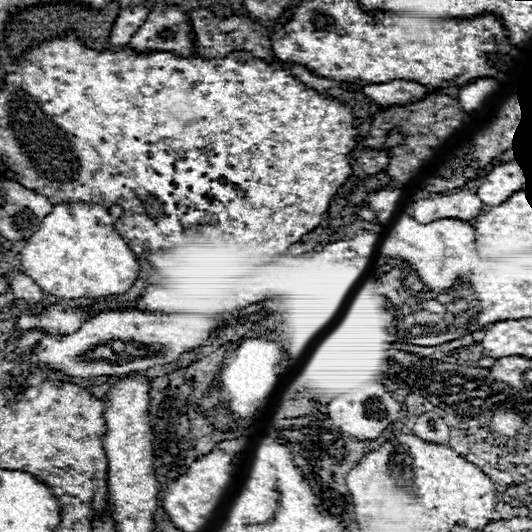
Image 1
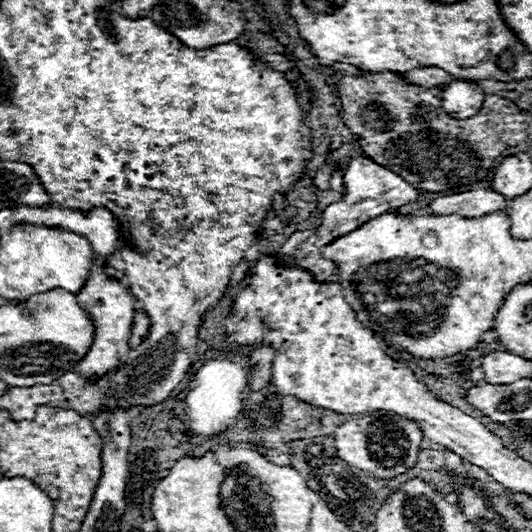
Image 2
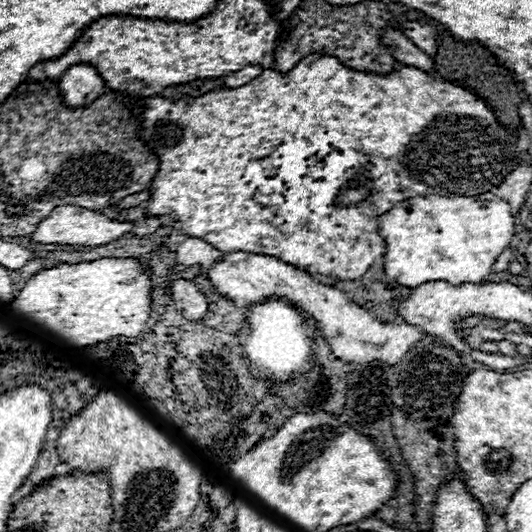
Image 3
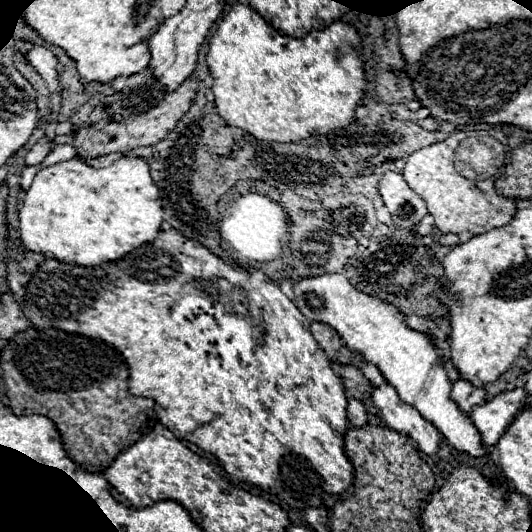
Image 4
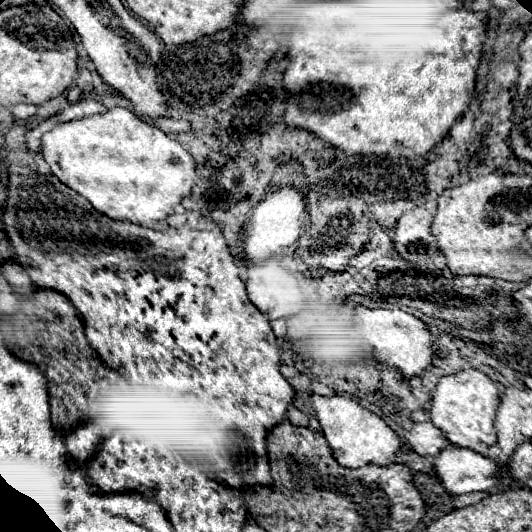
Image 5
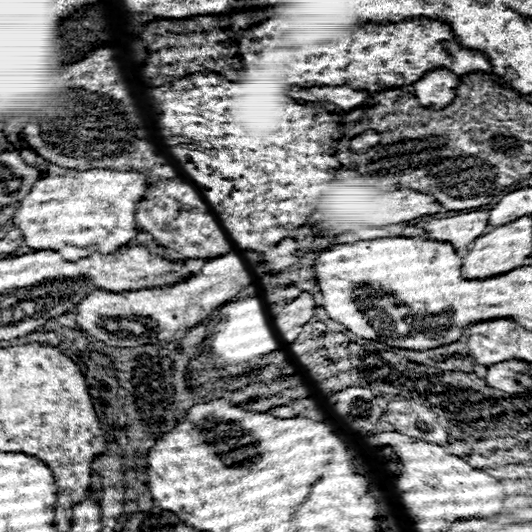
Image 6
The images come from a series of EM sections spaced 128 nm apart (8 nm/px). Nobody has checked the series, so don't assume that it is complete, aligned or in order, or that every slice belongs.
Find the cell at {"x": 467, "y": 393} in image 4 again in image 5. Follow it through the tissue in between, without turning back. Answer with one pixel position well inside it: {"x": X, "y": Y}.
{"x": 427, "y": 440}

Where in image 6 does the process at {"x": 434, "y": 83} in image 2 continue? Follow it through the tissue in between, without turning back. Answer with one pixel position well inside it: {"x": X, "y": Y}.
{"x": 348, "y": 98}

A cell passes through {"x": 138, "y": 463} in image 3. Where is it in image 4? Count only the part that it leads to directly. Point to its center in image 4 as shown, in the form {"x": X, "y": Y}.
{"x": 460, "y": 205}

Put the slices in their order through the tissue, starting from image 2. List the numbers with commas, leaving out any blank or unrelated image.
2, 1, 6, 3, 5, 4

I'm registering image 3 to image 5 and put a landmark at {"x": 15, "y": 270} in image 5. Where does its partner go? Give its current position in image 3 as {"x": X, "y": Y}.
{"x": 436, "y": 75}

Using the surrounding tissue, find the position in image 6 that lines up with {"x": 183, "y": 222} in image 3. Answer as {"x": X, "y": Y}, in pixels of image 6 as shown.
{"x": 319, "y": 215}

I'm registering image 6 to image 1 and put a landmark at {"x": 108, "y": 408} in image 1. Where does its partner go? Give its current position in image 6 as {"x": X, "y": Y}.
{"x": 96, "y": 387}

